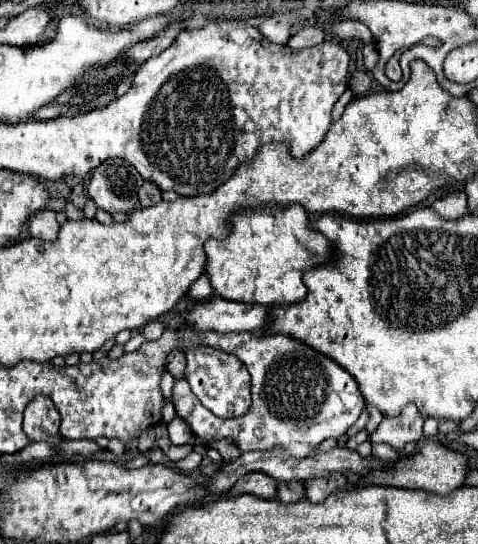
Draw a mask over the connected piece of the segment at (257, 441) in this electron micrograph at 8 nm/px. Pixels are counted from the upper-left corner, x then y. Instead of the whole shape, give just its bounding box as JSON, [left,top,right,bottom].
[173,326,365,456]

